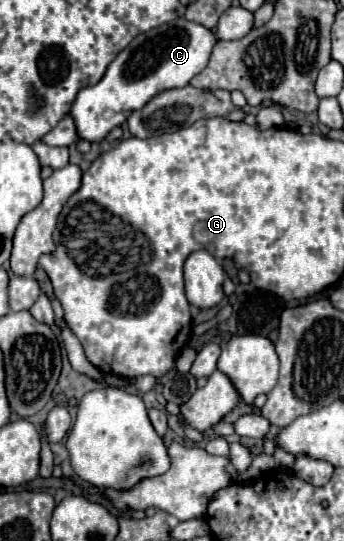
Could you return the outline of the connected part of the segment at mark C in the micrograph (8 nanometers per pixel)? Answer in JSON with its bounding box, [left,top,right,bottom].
[71,18,217,142]

